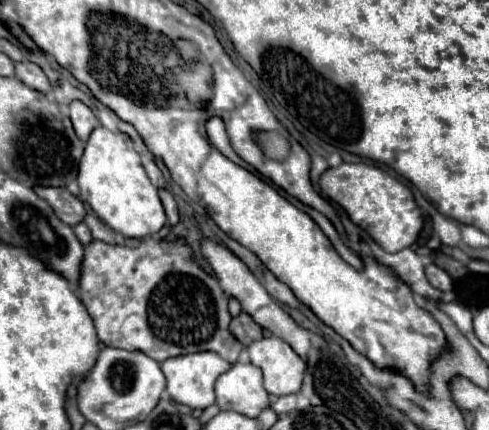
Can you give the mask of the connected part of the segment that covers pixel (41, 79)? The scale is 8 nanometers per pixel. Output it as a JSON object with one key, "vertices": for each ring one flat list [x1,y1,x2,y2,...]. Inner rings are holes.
{"vertices":[[18,62,16,64,16,78,22,80,26,86,38,90,38,92,48,94,52,90,46,74,42,72,42,68,36,66,36,64,32,64,32,62]]}

